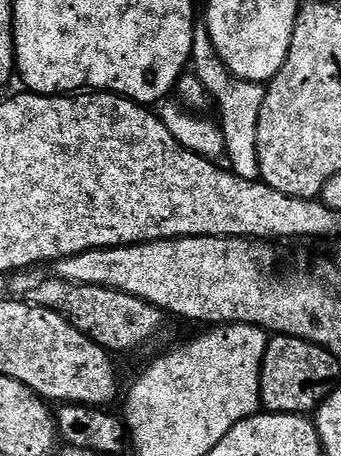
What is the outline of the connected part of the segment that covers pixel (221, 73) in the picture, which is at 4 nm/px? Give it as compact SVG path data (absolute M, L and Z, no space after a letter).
M204 46L193 49L192 64L194 74L202 82L209 97L217 104L220 114L219 125L225 140L225 155L230 158L230 170L236 176L247 180L256 180L260 177L260 163L257 152L258 116L261 114L262 102L265 100L266 90L263 85L239 79L233 75L211 47Z

